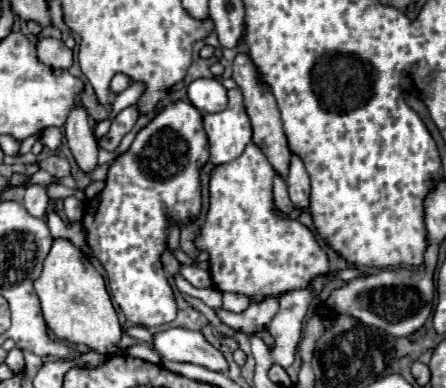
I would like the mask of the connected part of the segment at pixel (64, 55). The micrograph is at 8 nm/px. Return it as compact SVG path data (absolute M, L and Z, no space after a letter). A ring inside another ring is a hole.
M40 38L36 48L38 48L38 58L46 66L50 66L50 68L68 70L72 66L72 62L74 62L72 50L62 40L56 40L56 38Z

